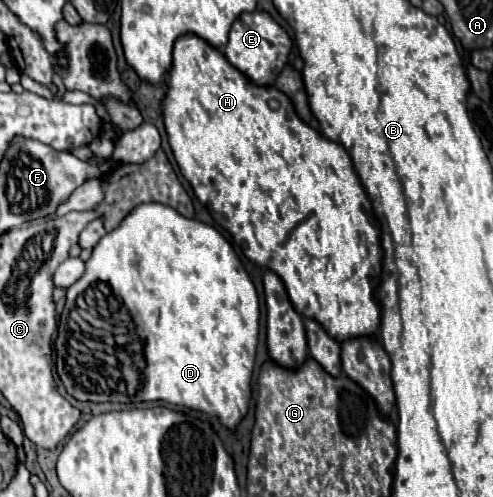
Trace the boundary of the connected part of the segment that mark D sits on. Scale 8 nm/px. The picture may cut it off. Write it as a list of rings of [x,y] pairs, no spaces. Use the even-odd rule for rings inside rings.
[[[143,203],[135,207],[123,221],[121,225],[107,233],[97,247],[93,249],[91,259],[87,261],[85,275],[73,283],[67,291],[67,303],[59,319],[59,337],[55,341],[57,349],[57,373],[67,389],[69,395],[73,395],[79,401],[93,401],[93,403],[103,403],[103,401],[113,401],[113,403],[147,403],[147,401],[167,401],[171,405],[181,405],[189,407],[195,411],[209,413],[217,417],[227,429],[235,429],[241,419],[249,411],[249,401],[251,401],[251,375],[253,375],[253,365],[255,365],[255,349],[257,349],[257,329],[259,329],[259,299],[255,285],[251,283],[247,271],[241,267],[241,261],[229,241],[213,227],[195,221],[195,219],[185,219],[179,215],[175,209],[161,205],[161,203]],[[115,351],[121,351],[121,363],[111,359],[109,355]]]

